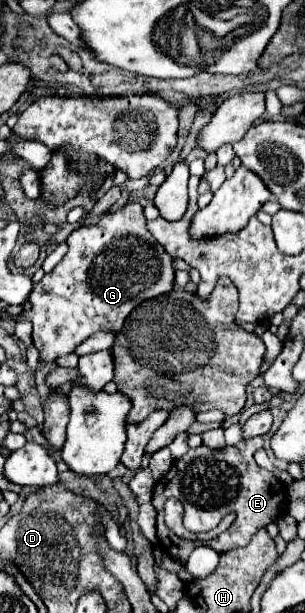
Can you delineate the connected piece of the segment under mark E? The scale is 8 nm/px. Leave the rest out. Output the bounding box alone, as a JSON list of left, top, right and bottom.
[151,438,287,560]

